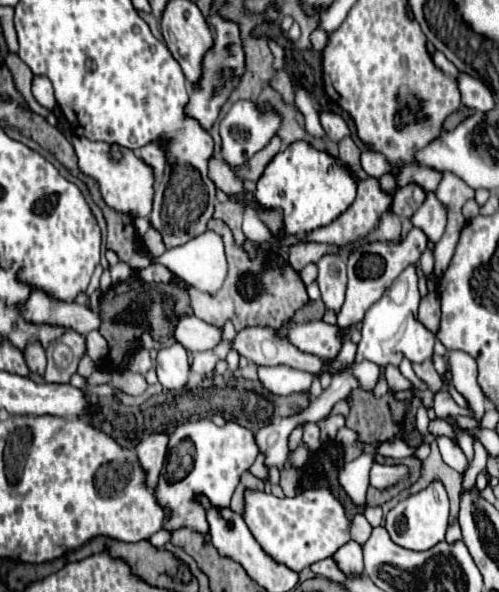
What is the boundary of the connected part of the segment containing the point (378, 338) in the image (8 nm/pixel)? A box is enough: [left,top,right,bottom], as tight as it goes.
[355,265,421,367]

